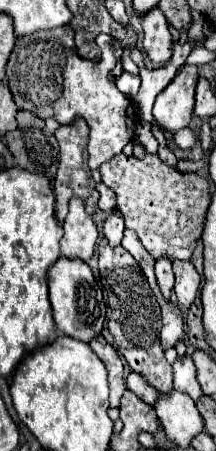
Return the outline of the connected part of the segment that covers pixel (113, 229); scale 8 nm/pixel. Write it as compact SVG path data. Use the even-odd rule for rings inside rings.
M113 211L113 213L107 217L107 221L103 223L103 235L107 237L107 241L109 241L109 245L111 245L111 247L121 245L123 231L125 231L123 215L119 215L119 211Z

